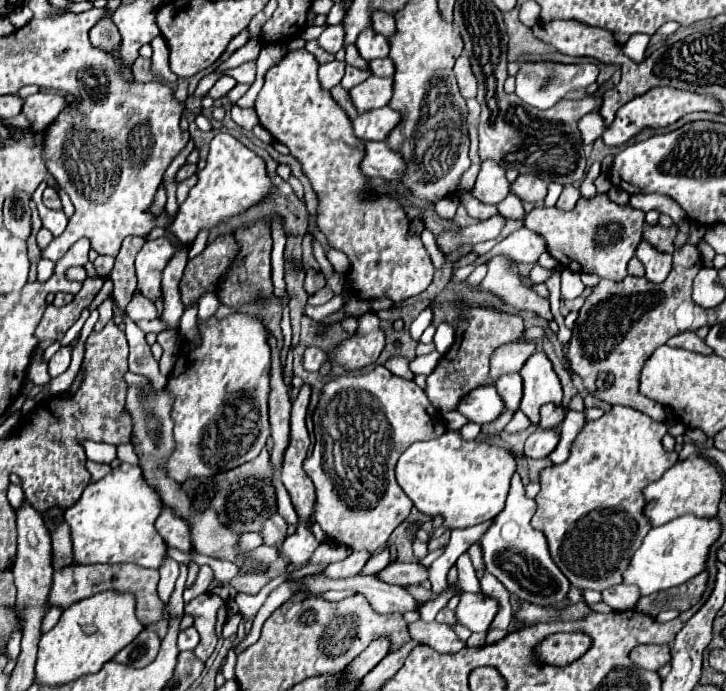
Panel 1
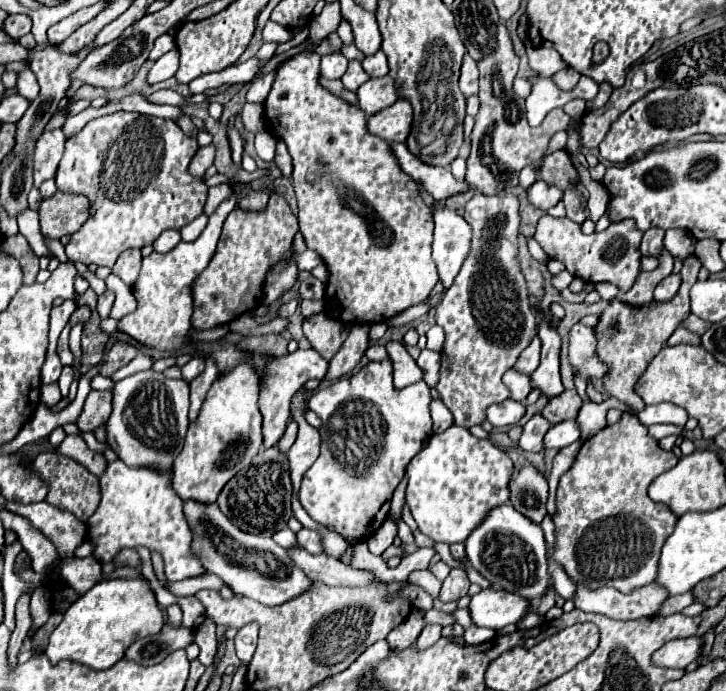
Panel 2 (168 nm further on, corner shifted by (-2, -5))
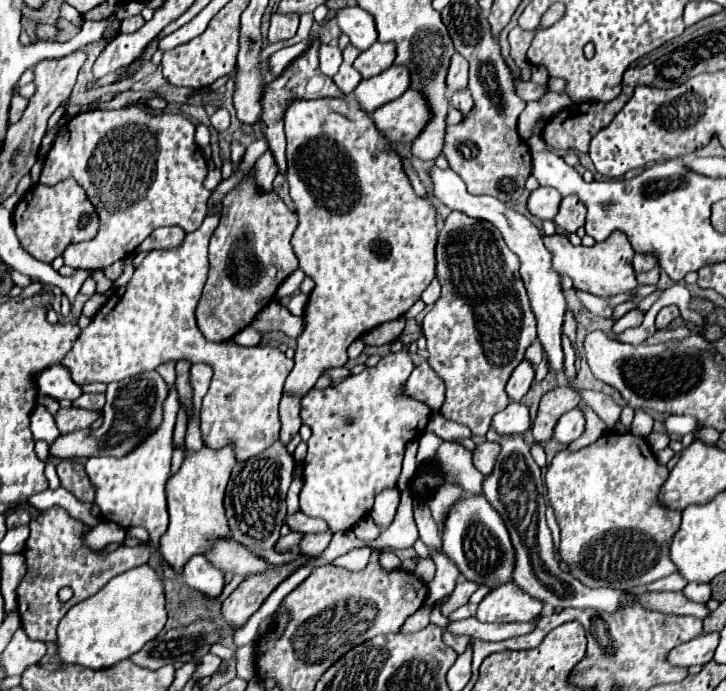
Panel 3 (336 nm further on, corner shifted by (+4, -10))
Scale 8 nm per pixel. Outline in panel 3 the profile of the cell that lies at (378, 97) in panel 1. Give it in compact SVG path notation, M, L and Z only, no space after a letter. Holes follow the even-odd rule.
M392 65L380 75L360 81L360 85L354 89L354 97L360 103L360 107L368 115L372 115L384 103L398 99L408 87L410 87L410 71L406 71L406 67Z

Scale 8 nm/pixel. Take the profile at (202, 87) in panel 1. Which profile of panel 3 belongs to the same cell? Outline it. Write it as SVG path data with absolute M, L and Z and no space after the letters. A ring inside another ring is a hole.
M274 13L270 19L270 29L268 29L268 43L280 43L288 41L296 35L298 29L298 15L278 15Z

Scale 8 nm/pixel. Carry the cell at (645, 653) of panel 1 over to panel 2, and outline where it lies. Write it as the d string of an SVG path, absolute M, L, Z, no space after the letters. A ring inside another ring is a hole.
M690 636L682 640L670 640L660 650L654 652L652 660L656 666L662 668L686 668L690 662L694 662L700 656L702 638Z

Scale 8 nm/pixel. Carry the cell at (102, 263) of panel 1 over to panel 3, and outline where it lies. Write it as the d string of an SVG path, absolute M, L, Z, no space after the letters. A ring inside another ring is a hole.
M101 270L93 271L91 278L96 281L96 293L105 293L112 287L112 281L110 281Z

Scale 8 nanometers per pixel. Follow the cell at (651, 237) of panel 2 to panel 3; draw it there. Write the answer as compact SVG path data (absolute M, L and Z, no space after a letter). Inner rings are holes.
M636 253L634 255L634 271L636 273L650 271L650 269L656 269L656 267L660 267L656 255L652 255L652 253Z

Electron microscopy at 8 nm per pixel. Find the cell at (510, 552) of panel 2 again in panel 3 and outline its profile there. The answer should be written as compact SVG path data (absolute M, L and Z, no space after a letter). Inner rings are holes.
M480 495L478 499L460 499L452 505L442 533L442 551L456 563L460 573L486 587L500 587L512 583L512 571L516 565L514 545L510 533L500 519L498 511Z

